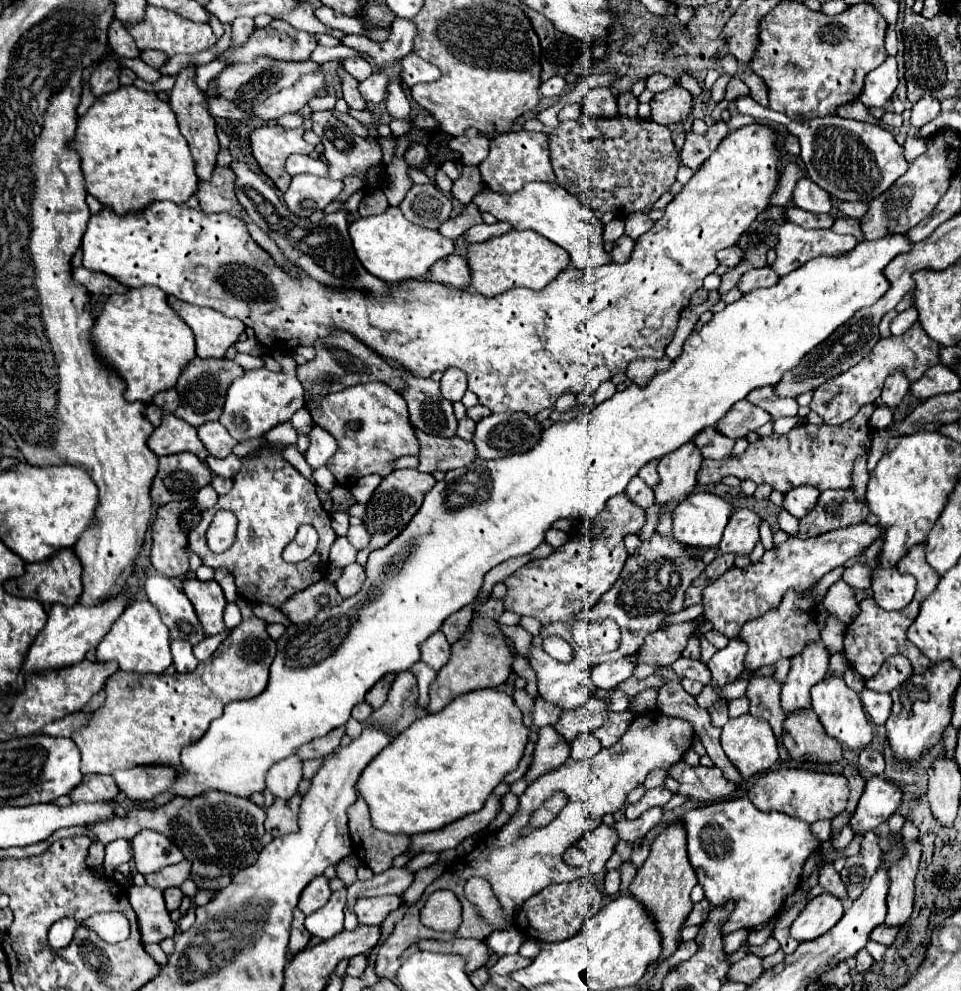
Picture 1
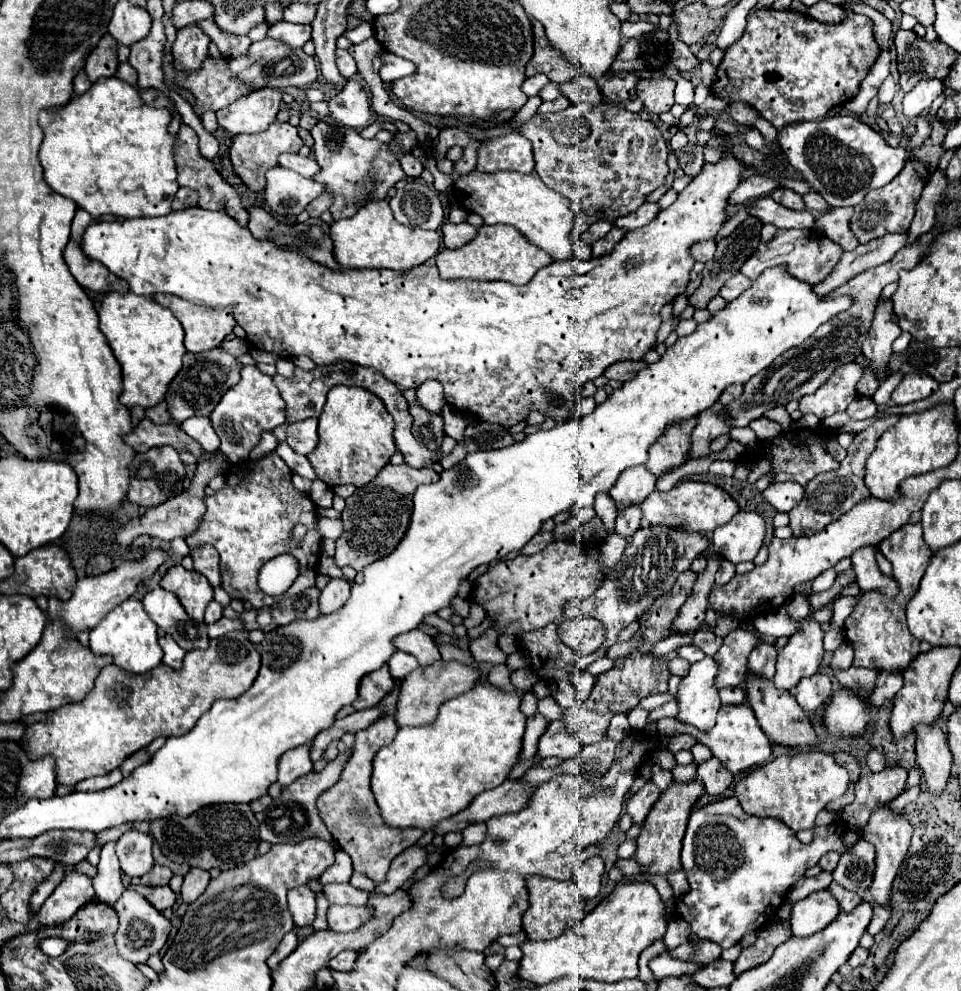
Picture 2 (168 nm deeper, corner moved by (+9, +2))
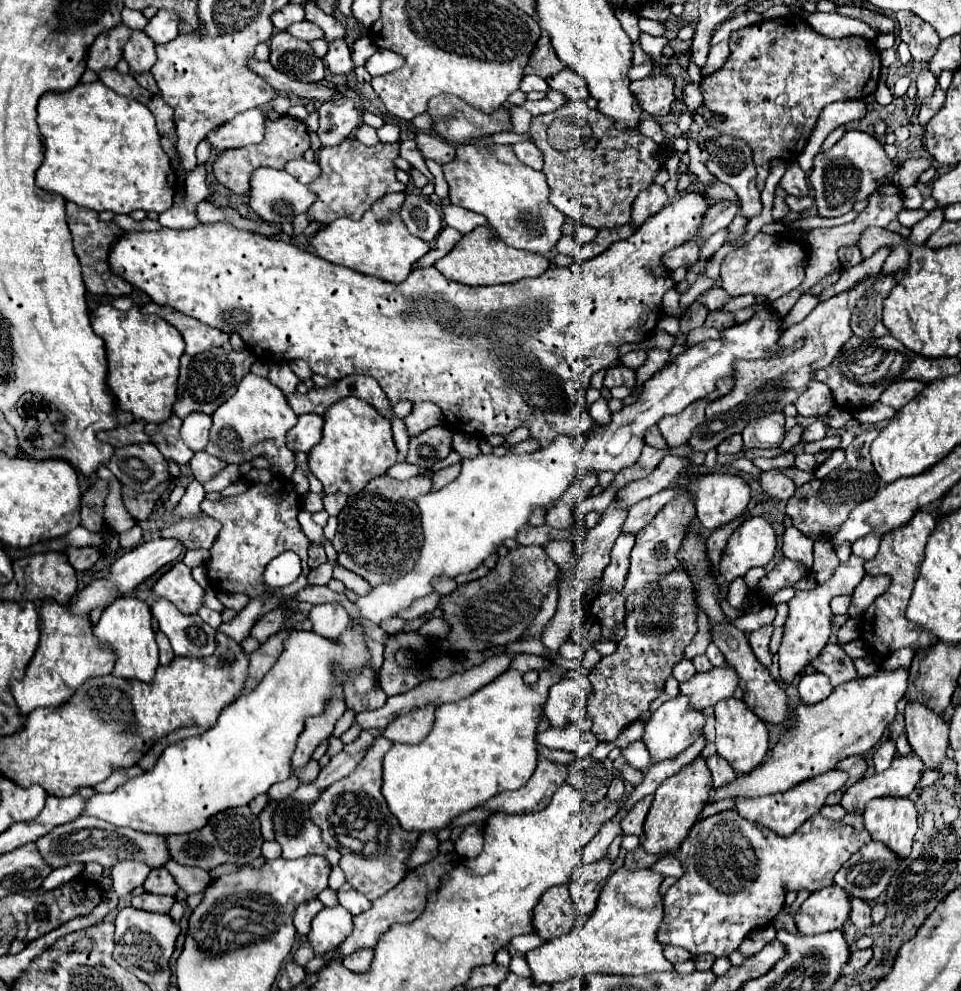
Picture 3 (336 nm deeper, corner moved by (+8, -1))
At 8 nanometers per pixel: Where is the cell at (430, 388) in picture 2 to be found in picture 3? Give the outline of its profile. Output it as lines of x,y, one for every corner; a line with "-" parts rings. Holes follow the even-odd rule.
416,403
412,413
404,419
408,437
416,437
422,431
442,423
442,411
434,403

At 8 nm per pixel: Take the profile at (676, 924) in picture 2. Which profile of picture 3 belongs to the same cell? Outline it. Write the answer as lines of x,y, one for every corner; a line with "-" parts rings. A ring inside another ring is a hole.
666,945
664,947
664,957
670,961
670,963
682,963
682,961
692,961
694,959
694,955
692,953
688,953
688,951
684,951
684,949
680,949
680,947
672,947
672,945

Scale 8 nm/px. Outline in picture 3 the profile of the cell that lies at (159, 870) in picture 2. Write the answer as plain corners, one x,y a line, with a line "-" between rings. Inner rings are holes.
154,869
154,871
150,871
148,879
144,881
144,889
148,893
160,893
160,895
176,897
176,893
178,893
180,887
176,885
174,877
166,869

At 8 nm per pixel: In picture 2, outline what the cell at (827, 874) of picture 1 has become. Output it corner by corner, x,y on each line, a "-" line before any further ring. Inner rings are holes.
833,882
829,884
829,892
837,898
837,902
839,902
839,906
841,906
843,912
851,912
851,910
859,904
859,900
861,900
859,894
849,892
849,890
845,890
845,888
839,888
839,886
833,884

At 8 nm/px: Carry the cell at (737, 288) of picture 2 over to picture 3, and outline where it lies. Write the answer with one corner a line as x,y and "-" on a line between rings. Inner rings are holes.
712,287
708,293
704,293
700,297
700,303
704,303
704,307
710,311
720,311
728,303
728,299
730,297
726,291
722,291
720,287

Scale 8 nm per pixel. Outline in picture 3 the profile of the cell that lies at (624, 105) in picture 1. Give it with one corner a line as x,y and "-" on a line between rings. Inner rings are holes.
640,41
634,43
634,59
632,59
632,69
630,69
630,79
636,81
636,79
644,79
652,73
654,65
652,65
652,57
646,55
640,47

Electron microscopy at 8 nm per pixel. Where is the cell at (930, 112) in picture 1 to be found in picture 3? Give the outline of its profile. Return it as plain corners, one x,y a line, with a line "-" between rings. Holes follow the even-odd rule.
922,71
916,79
916,85
918,85
918,99
926,99
934,93
934,89
938,85
938,79
930,71

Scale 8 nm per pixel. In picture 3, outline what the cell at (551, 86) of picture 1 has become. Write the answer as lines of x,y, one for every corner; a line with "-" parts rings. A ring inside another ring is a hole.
524,75
524,79
520,81
520,89
524,93
530,93
530,91
548,91
548,85
544,79
536,77
536,75

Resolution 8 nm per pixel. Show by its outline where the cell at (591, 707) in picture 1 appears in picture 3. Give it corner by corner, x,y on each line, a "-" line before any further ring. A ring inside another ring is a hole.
684,569
648,583
648,587
626,597
626,637
612,655
600,659
592,669
590,681
594,695
588,701
592,733
600,741
614,741
622,729
634,723
650,703
664,691
666,679
684,657
684,649
698,633
694,611
694,587

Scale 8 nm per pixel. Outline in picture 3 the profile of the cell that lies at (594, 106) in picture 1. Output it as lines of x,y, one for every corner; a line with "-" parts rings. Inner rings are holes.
566,67
562,71
558,71
552,79
546,81
550,85
550,89
562,91
566,95
566,99
582,99
588,101
588,87
584,83
584,79
580,79
580,75
576,75
576,71
568,71

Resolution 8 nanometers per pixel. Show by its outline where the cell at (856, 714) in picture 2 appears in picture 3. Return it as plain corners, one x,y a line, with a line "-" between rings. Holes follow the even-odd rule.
880,669
870,677
858,677
852,683
842,683
840,687
834,687
832,695
816,705
800,703
794,709
796,717
792,719
790,729
780,735
766,761
750,773
738,775
738,779
734,779
732,783
714,789
708,803
716,803
722,799
750,799
784,793
802,781
834,769
834,765
846,757
868,753
882,739
886,727
894,721
898,713
896,703
904,697
908,689
906,683
908,669

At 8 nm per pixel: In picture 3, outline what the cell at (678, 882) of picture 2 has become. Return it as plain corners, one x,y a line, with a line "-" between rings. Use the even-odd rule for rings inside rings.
666,855
664,859
660,859
658,863
652,865
652,871
660,873
664,877
676,877
676,879
680,879
682,873
684,873
684,869
682,869
682,865
680,865
676,855

